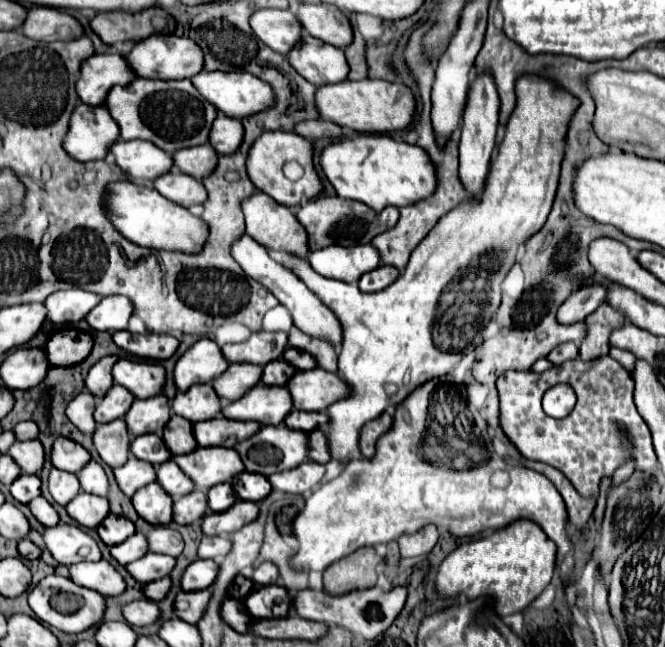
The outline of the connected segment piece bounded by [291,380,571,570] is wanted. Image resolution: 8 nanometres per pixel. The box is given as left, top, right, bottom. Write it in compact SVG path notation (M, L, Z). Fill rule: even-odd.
M427 380L421 388L415 388L397 406L393 428L377 442L373 460L349 462L343 474L311 494L307 506L293 522L299 550L291 564L297 570L325 570L361 546L387 544L427 524L445 526L453 536L463 538L481 534L483 530L499 530L519 518L529 518L557 544L559 566L571 548L561 494L543 474L523 466L511 466L503 456L495 454L489 430L495 428L489 420L479 426L479 412L469 408L459 384ZM473 460L473 468L449 468ZM495 472L509 474L505 488L491 484Z

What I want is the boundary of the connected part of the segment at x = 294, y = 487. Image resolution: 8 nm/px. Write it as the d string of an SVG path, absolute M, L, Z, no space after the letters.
M307 460L299 468L283 470L283 472L269 476L269 482L275 490L283 490L289 494L303 494L305 490L319 486L323 474L325 474L325 466L313 460Z

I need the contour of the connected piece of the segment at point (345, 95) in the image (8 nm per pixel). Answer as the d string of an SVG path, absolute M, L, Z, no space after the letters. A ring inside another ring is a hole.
M371 78L359 82L347 80L343 84L319 86L315 102L325 120L351 128L355 132L369 132L369 134L405 130L413 122L417 108L415 94L405 84L393 84L387 80L371 80Z

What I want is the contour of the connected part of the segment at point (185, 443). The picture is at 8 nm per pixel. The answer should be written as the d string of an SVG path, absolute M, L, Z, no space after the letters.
M171 416L163 430L163 440L171 454L193 452L197 448L197 440L193 440L193 422L181 416Z

